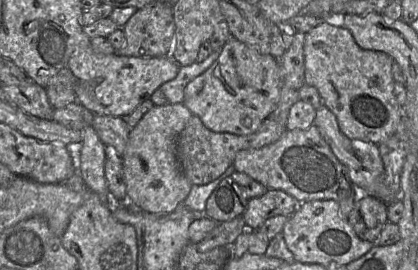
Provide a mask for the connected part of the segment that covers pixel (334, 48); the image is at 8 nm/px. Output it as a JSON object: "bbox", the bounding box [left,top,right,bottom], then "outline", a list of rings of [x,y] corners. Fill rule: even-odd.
{"bbox":[304,17,402,144],"outline":[[[325,17],[325,22],[304,33],[304,82],[317,89],[345,136],[379,144],[396,131],[402,116],[393,91],[393,60],[383,52],[359,47],[338,20],[339,17]]]}

